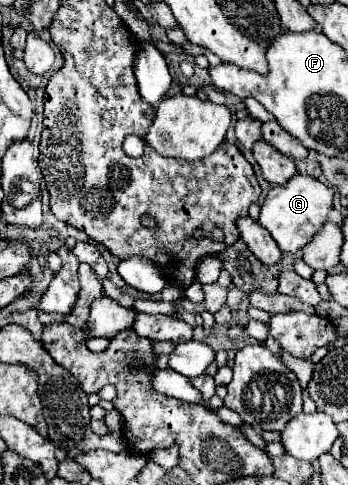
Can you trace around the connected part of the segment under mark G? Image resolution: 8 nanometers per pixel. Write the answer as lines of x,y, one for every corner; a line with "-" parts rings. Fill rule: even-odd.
296,174
284,186
272,186
260,212
260,224
272,234
282,252
296,252
304,248
312,236
328,222
328,212
332,210
332,188
308,174

